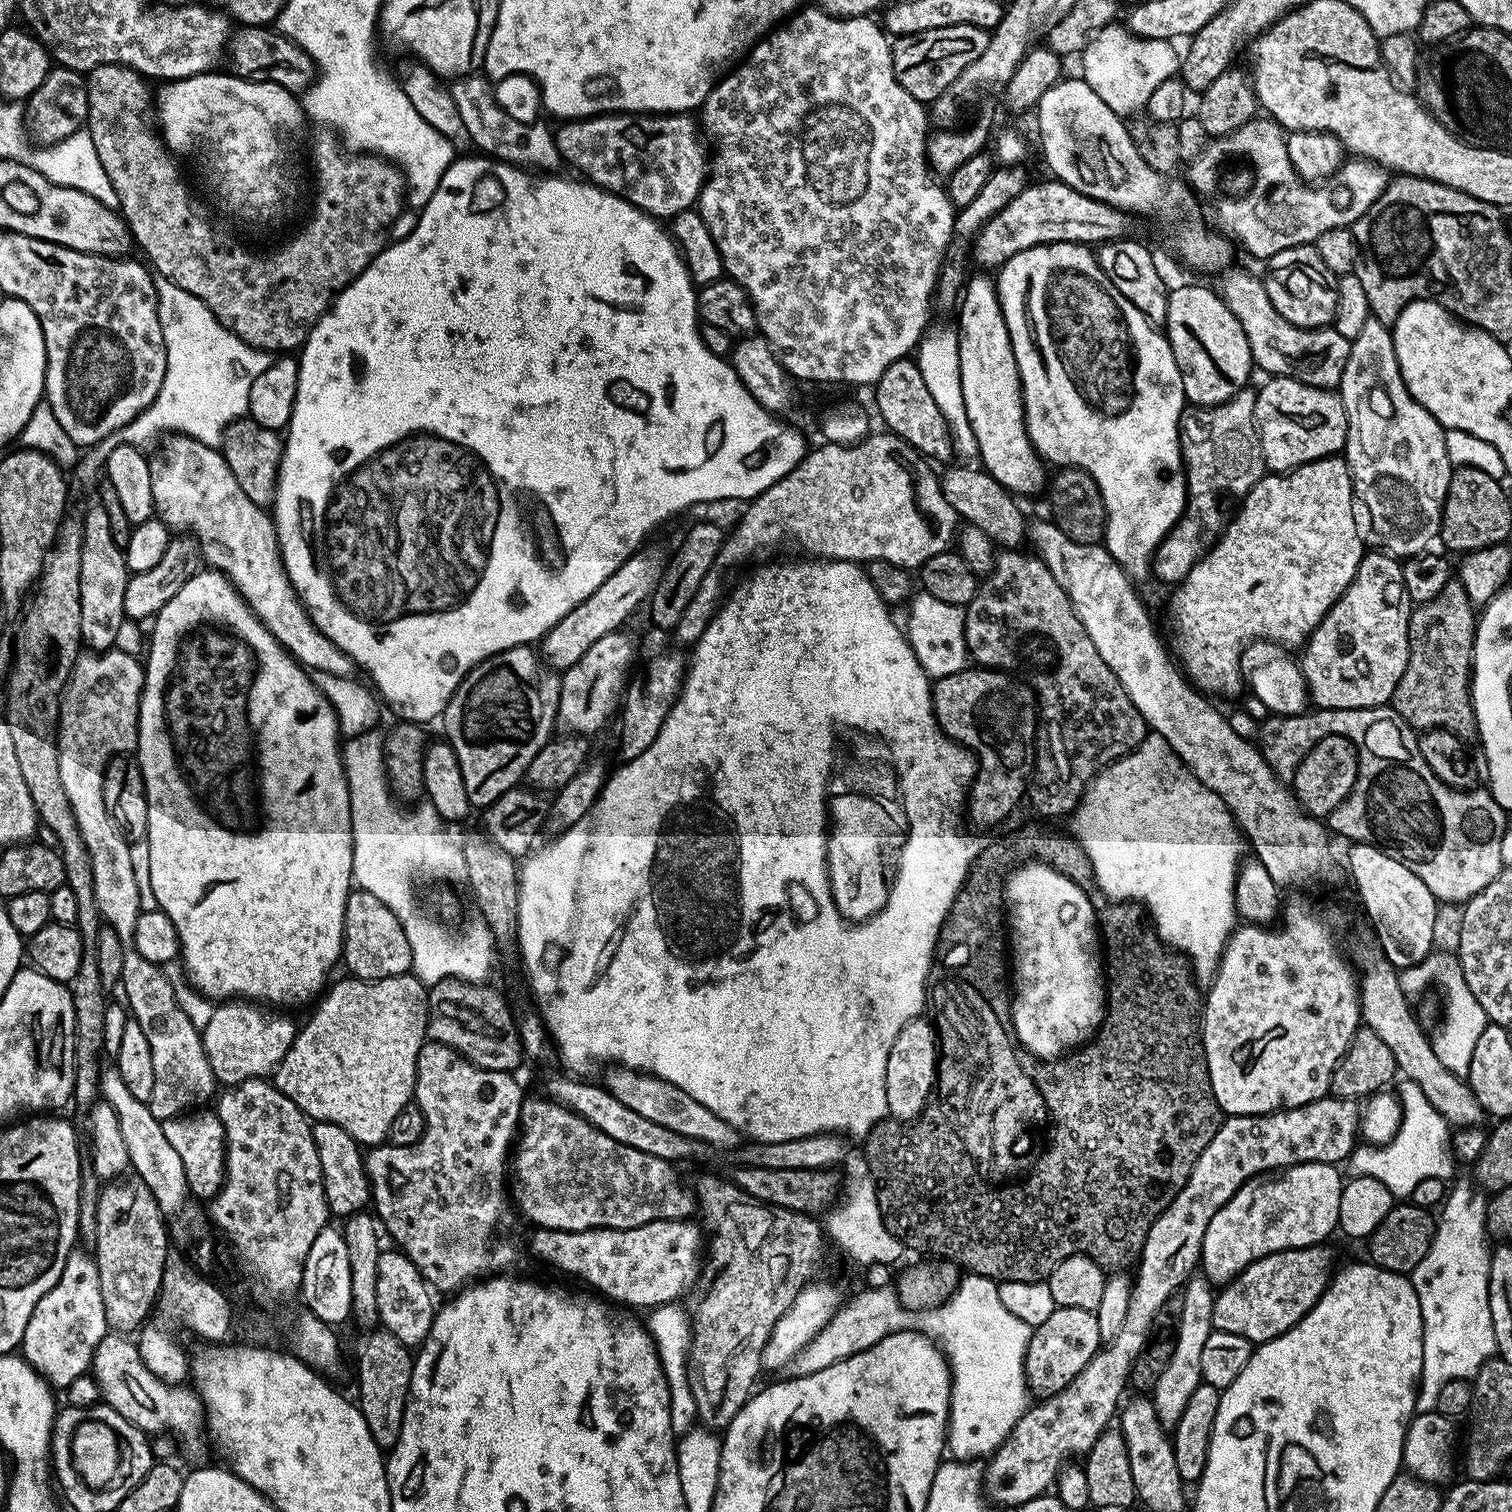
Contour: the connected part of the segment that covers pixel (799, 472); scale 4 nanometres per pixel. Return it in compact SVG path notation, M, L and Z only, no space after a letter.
M880 430L880 433L869 434L863 440L859 440L857 444L830 444L821 443L821 448L809 451L798 462L798 466L794 466L794 470L790 470L790 474L786 474L778 482L774 482L774 486L770 486L755 500L747 505L748 508L740 516L740 521L736 524L736 529L730 532L725 539L724 544L718 550L718 554L714 558L714 562L710 566L710 570L706 570L706 578L702 578L698 591L694 593L694 598L690 598L690 603L686 605L686 611L682 613L682 618L678 618L675 628L671 629L670 636L673 636L680 644L688 644L694 646L698 642L698 638L702 638L702 634L706 630L706 626L710 626L710 622L716 617L716 612L726 599L726 588L724 592L724 583L732 576L732 568L736 568L739 564L744 564L752 555L764 556L760 558L768 558L772 552L772 548L780 548L783 544L797 544L798 547L812 558L822 560L854 560L857 562L869 562L881 559L883 562L890 562L896 567L907 570L919 569L921 564L926 562L926 558L934 558L934 554L942 554L949 551L953 547L954 541L958 536L958 517L954 506L950 506L950 502L946 502L946 494L940 489L940 476L932 473L933 465L929 463L925 457L921 456L916 449L911 448L905 440L899 440L887 430Z

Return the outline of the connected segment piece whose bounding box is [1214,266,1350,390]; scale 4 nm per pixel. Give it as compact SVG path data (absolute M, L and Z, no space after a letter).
M1229 267L1215 277L1214 291L1220 299L1226 302L1226 306L1234 314L1234 318L1238 318L1238 322L1250 342L1253 365L1259 371L1261 368L1262 371L1268 372L1264 374L1272 378L1285 376L1291 380L1302 382L1306 386L1327 388L1329 390L1339 389L1342 370L1346 370L1346 358L1350 354L1350 341L1342 338L1342 334L1338 334L1335 326L1299 328L1290 322L1286 322L1286 318L1282 318L1282 314L1278 314L1278 310L1274 310L1274 306L1270 302L1270 294L1266 294L1263 279L1259 275L1257 277L1251 276L1250 273L1243 272L1242 269L1236 267Z

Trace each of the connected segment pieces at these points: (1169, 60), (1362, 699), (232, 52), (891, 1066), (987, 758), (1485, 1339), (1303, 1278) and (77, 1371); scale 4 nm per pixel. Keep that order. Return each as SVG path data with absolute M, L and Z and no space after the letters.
M1113 22L1103 28L1084 48L1084 72L1082 79L1121 118L1131 112L1147 109L1150 94L1162 86L1162 82L1173 79L1178 72L1177 45L1166 40L1144 40L1129 32L1127 27Z
M1369 551L1360 560L1350 586L1336 599L1322 622L1308 635L1298 656L1302 674L1308 683L1308 695L1316 708L1378 708L1391 701L1398 678L1408 661L1408 620L1413 602L1403 581L1401 561L1387 552Z
M272 26L237 27L228 38L226 64L232 67L229 68L231 75L254 82L274 82L297 94L303 94L318 75L310 54L306 54L302 46L277 32Z
M924 1018L912 1020L894 1038L890 1054L886 1058L886 1092L884 1103L895 1119L911 1122L921 1116L936 1086L936 1061L938 1037L935 1027Z
M968 666L963 671L950 674L948 677L942 677L937 679L932 684L932 713L936 716L936 725L939 726L941 732L945 732L951 738L955 740L957 744L967 748L973 756L976 757L976 777L972 779L972 787L968 790L966 797L966 816L972 819L972 824L976 828L992 828L995 824L1000 824L1016 807L1020 804L1020 799L1025 799L1026 793L1030 788L1030 781L1032 776L1032 763L1036 760L1036 736L1038 740L1038 705L1036 702L1036 694L1032 691L1031 687L1023 679L1017 678L1011 672L1001 672L994 668L982 668L979 666Z
M1475 1183L1460 1184L1448 1197L1444 1200L1444 1209L1441 1210L1440 1216L1436 1220L1436 1233L1430 1242L1430 1250L1426 1250L1426 1258L1422 1258L1422 1262L1418 1262L1418 1266L1410 1274L1410 1279L1414 1290L1418 1294L1418 1302L1422 1310L1422 1322L1424 1323L1424 1345L1422 1346L1422 1370L1420 1371L1420 1383L1416 1394L1416 1412L1430 1412L1435 1409L1438 1402L1438 1390L1442 1390L1442 1386L1446 1386L1446 1382L1454 1382L1455 1380L1471 1381L1476 1375L1478 1369L1484 1365L1484 1361L1491 1360L1497 1355L1496 1339L1494 1338L1494 1322L1490 1318L1490 1298L1488 1297L1488 1279L1490 1278L1490 1244L1484 1241L1484 1236L1489 1235L1488 1231L1488 1200L1485 1193L1477 1188Z
M1328 1246L1287 1248L1243 1268L1232 1281L1216 1292L1216 1301L1212 1307L1213 1329L1226 1334L1238 1334L1242 1338L1251 1340L1256 1346L1278 1338L1283 1332L1289 1332L1320 1301L1334 1275L1332 1252L1324 1247Z
M73 1250L62 1266L62 1278L54 1282L54 1290L47 1292L34 1306L30 1322L24 1331L22 1355L53 1389L63 1390L74 1378L85 1375L92 1367L94 1350L109 1332L106 1306L102 1306L102 1285L98 1282L98 1266L91 1255Z

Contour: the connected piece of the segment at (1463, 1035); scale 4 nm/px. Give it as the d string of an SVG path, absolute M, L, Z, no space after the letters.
M1436 950L1421 964L1415 964L1414 967L1400 972L1400 985L1409 994L1422 991L1431 980L1440 987L1440 992L1444 995L1444 1010L1442 1006L1442 1015L1438 1020L1440 1029L1436 1036L1431 1037L1432 1049L1434 1054L1438 1054L1438 1062L1442 1062L1446 1070L1461 1078L1467 1077L1470 1054L1474 1054L1474 1042L1478 1042L1482 1030L1490 1023L1488 1015L1482 1010L1482 1006L1478 1006L1478 998L1470 994L1470 986L1466 986L1464 971L1455 955L1447 956L1446 953Z

